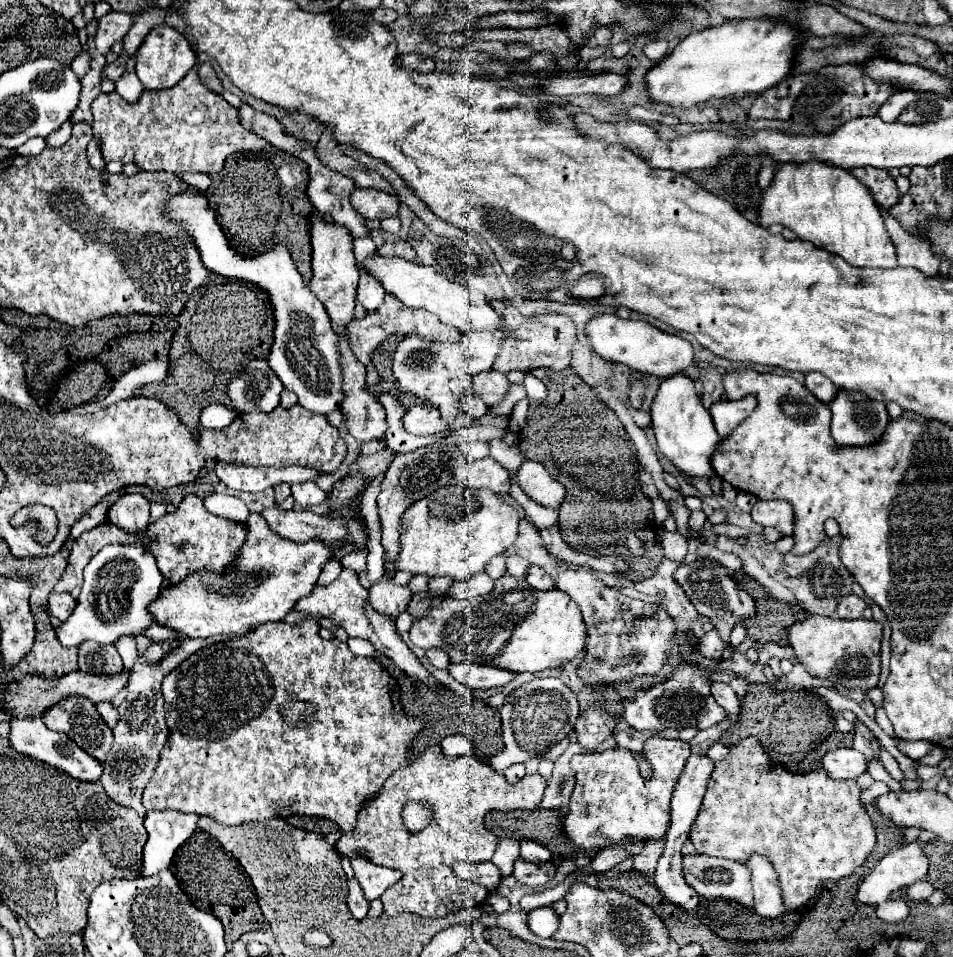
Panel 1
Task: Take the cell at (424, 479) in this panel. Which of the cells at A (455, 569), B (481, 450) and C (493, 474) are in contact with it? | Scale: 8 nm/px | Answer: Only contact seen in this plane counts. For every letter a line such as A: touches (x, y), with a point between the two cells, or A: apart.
A: touches (406, 510)
B: touches (463, 452)
C: touches (458, 471)

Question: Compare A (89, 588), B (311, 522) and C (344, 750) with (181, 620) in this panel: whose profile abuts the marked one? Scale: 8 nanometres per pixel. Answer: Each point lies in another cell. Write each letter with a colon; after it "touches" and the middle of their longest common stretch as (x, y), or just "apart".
A: touches (151, 603)
B: touches (291, 539)
C: touches (257, 626)

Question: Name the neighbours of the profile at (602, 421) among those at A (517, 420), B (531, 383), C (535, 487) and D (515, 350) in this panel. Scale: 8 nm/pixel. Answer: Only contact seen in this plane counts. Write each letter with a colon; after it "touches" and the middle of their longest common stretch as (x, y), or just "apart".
A: touches (526, 418)
B: touches (544, 384)
C: touches (552, 476)
D: touches (550, 370)

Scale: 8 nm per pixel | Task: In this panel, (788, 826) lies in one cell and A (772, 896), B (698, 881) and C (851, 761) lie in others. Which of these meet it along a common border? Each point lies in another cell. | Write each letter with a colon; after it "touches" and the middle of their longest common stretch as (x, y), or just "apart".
A: touches (775, 873)
B: touches (720, 857)
C: touches (834, 778)

